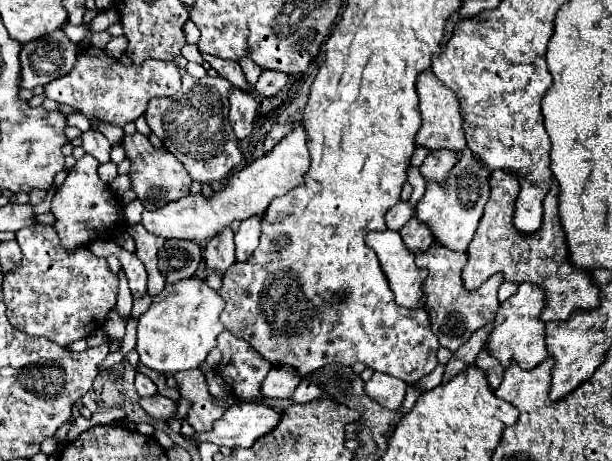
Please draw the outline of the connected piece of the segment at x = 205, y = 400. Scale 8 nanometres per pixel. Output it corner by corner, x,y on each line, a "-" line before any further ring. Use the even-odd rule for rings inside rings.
195,368
195,370
177,372
173,378
177,380
179,394
191,404
187,422
193,426
195,432
209,432
213,422
219,420
219,416
223,416
225,406
221,406
209,394
205,374
199,368

